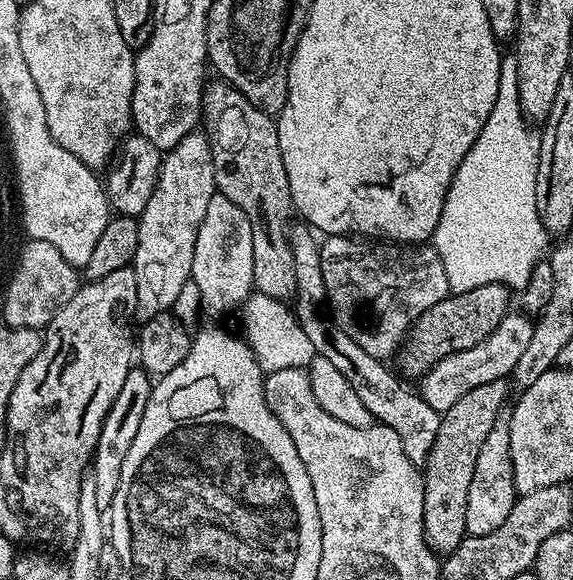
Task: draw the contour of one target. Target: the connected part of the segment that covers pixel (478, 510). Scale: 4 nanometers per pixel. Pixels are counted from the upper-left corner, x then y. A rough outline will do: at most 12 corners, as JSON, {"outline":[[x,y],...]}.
{"outline":[[509,423],[487,432],[466,535],[495,532],[518,500]]}

